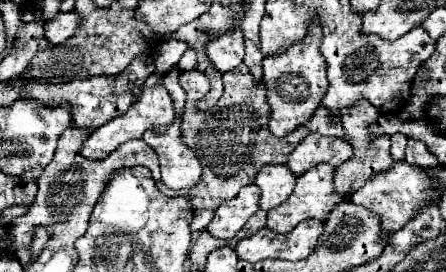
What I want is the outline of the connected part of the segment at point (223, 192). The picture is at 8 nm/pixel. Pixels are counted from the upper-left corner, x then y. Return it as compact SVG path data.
M245 63L235 67L233 71L227 71L223 75L223 97L219 103L209 111L197 111L195 104L202 99L210 89L208 78L200 71L181 71L181 87L187 93L187 101L181 113L181 135L185 137L185 145L193 147L197 159L201 159L201 185L181 191L183 195L189 193L193 199L193 209L211 209L215 211L223 201L233 199L241 187L255 181L257 171L265 165L277 165L285 163L289 153L309 135L311 131L317 131L319 135L331 135L339 139L347 139L339 115L331 117L331 111L325 107L319 107L311 121L305 127L299 127L297 131L289 133L287 137L279 139L273 137L269 131L269 103L265 99L265 93L261 91L261 83L253 83L253 77Z

